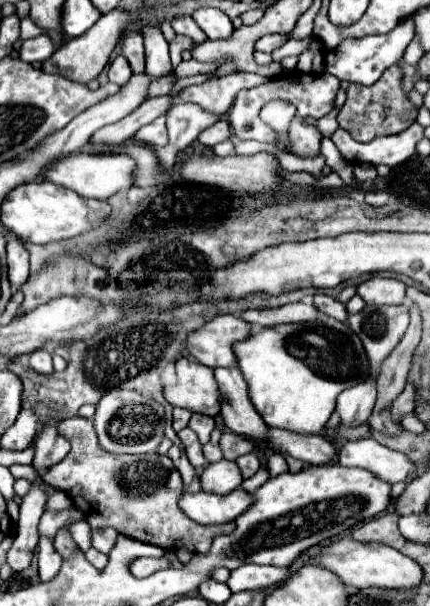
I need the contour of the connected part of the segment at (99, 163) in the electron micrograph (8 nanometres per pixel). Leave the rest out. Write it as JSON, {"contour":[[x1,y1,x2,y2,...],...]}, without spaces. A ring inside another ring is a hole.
{"contour":[[76,153,68,155,68,159,60,159,60,163,52,163,48,171,44,171,42,179,56,183,60,187,68,187,82,195,84,199,108,199,114,193,128,189,134,185,132,171,136,163,126,155,112,155,112,153]]}

